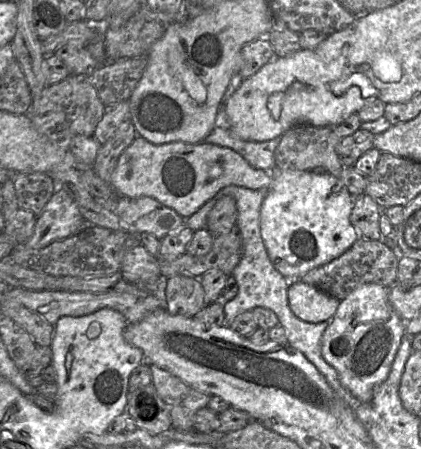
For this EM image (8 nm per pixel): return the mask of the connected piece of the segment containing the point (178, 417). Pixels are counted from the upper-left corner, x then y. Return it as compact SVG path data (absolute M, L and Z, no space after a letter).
M153 364L150 367L151 384L170 411L172 427L181 431L192 430L193 415L207 407L210 396L190 387L165 369Z

